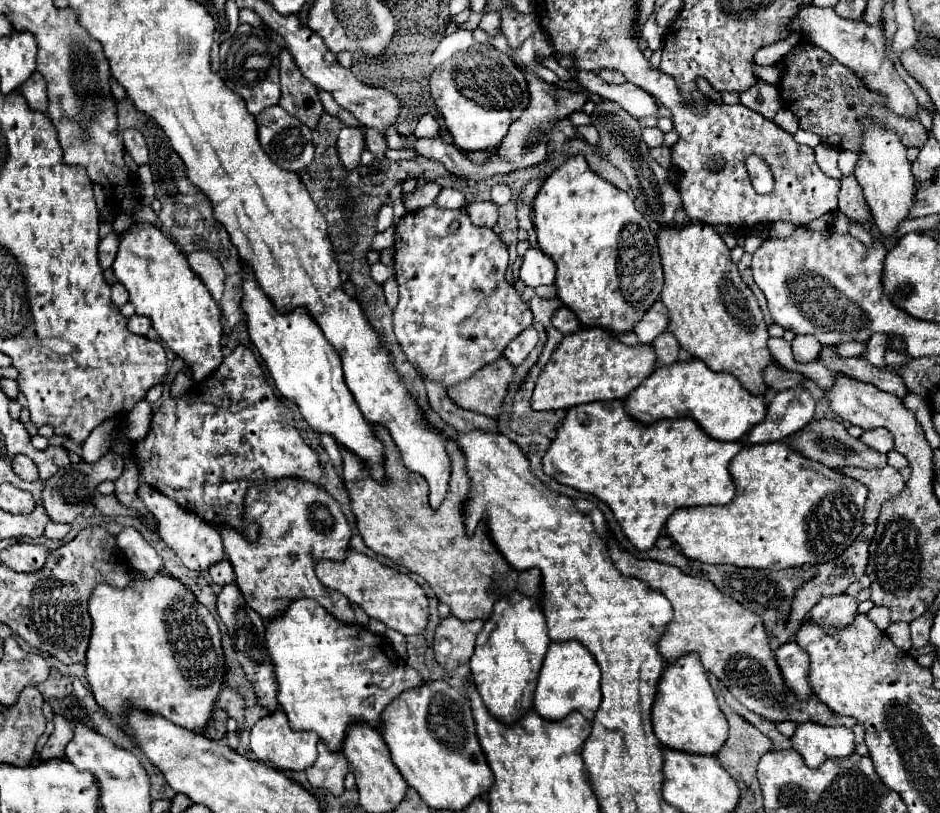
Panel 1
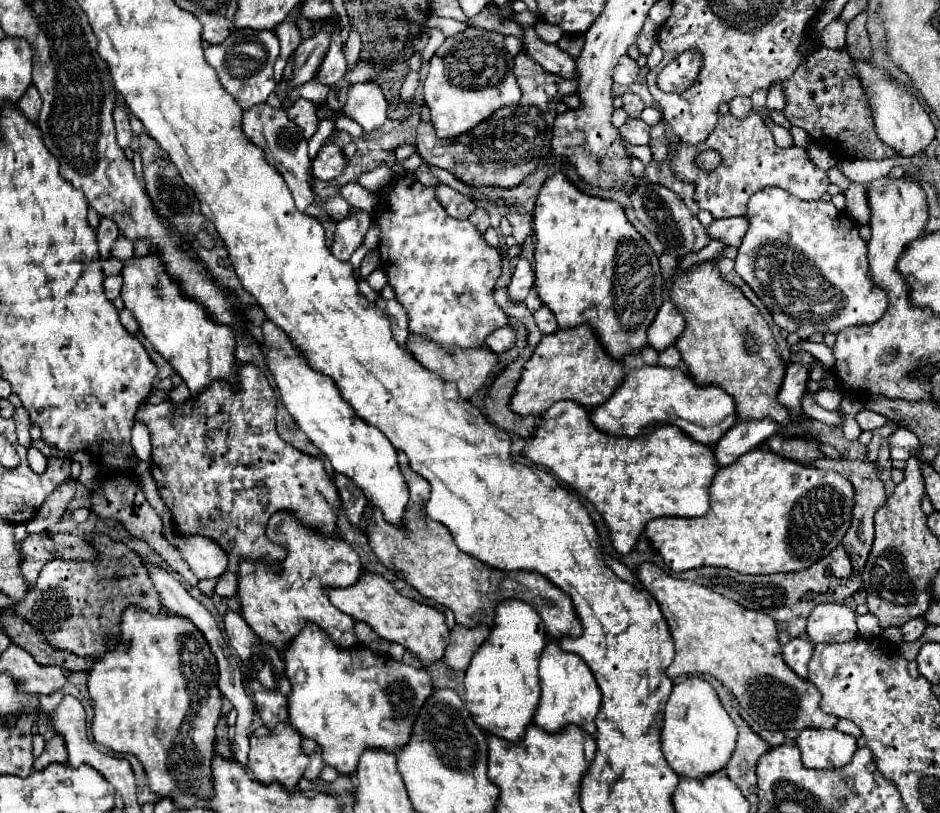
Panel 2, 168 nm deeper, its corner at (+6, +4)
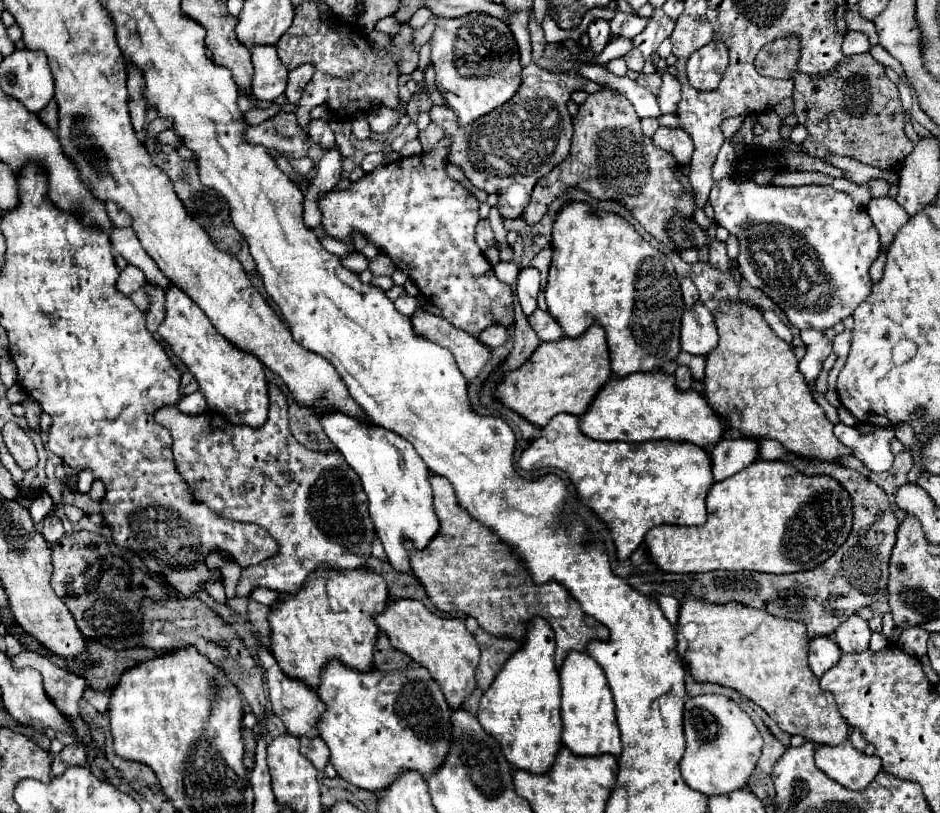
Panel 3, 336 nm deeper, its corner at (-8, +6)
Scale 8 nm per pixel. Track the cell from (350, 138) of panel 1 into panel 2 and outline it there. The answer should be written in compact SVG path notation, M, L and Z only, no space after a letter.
M322 146L318 156L312 160L312 174L318 180L332 180L346 168L346 158L338 146Z

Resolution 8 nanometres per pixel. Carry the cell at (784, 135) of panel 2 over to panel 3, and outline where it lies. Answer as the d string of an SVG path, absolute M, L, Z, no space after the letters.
M830 154L826 163L844 170L848 174L848 180L856 182L856 184L866 184L870 178L882 178L888 184L896 184L898 182L898 174L892 174L888 170L880 170L880 168L872 168L872 166L860 164L854 158L844 158L844 156L838 156L838 154Z

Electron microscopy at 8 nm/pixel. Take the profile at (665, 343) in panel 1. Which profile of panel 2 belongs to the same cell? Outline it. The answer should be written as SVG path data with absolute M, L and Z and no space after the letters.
M670 346L670 350L660 352L660 360L658 360L658 364L660 364L660 366L676 368L676 366L678 366L678 362L680 362L680 354L678 354L676 346Z

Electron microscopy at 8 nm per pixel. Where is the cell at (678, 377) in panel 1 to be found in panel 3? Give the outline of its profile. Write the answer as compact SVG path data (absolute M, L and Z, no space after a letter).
M636 372L624 378L612 378L602 392L594 398L588 412L580 418L582 432L594 440L620 440L620 442L646 442L646 440L688 440L700 448L712 448L722 440L726 418L716 414L702 394L696 390L678 390L672 374L662 372Z

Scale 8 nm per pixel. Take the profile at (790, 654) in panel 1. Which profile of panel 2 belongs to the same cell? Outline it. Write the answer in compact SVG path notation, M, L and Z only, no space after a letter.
M794 638L782 646L784 662L802 678L808 676L808 662L812 658L812 652L814 652L814 642L806 638Z

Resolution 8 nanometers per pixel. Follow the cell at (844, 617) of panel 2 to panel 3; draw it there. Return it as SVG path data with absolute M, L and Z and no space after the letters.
M858 614L848 616L834 634L830 634L834 638L834 642L838 644L838 648L842 652L864 652L868 650L868 642L870 642L870 626L864 618L860 618Z

